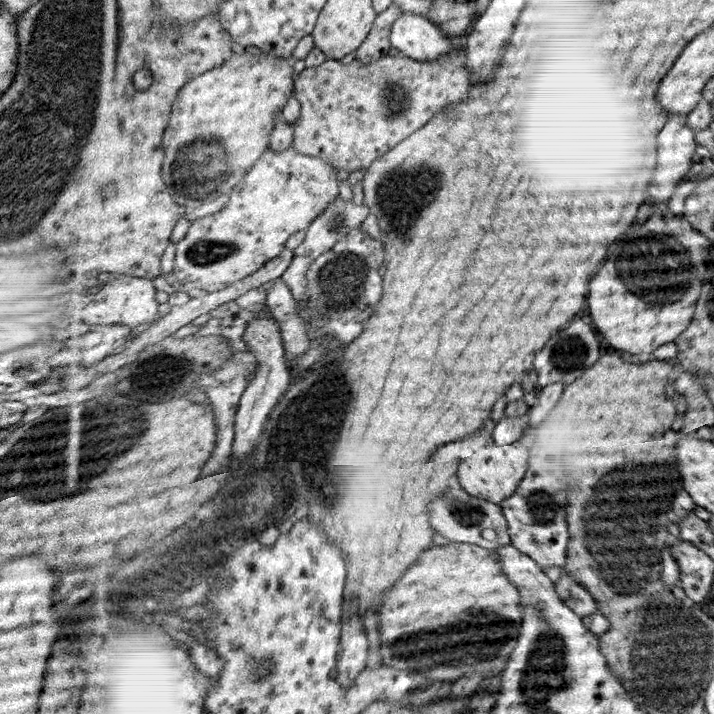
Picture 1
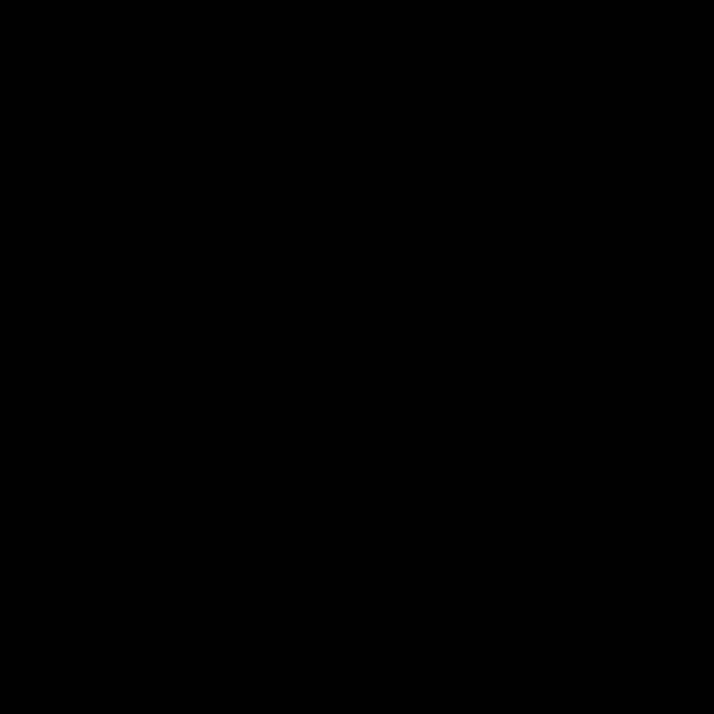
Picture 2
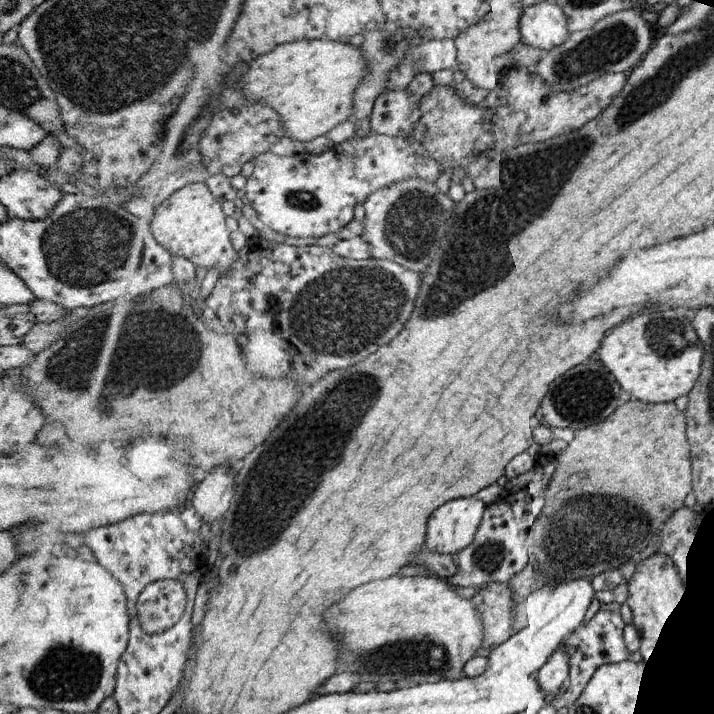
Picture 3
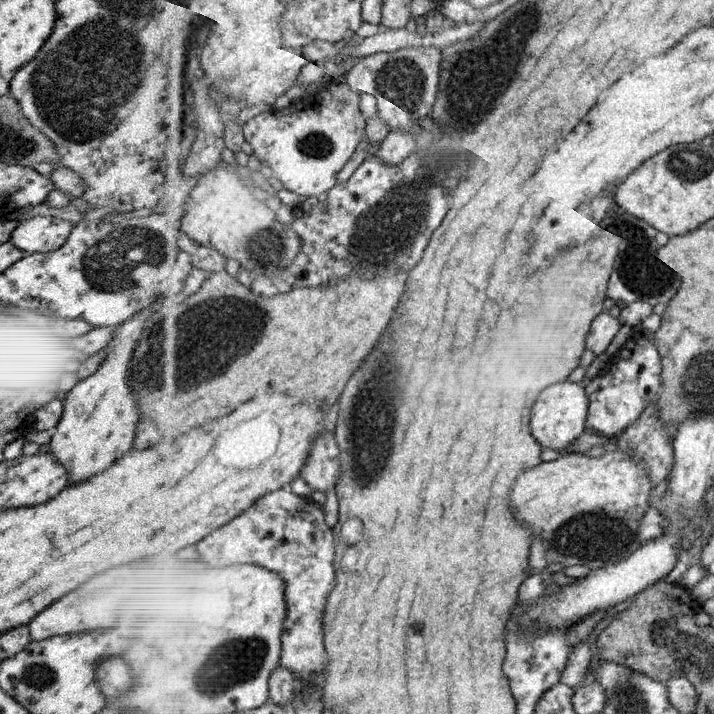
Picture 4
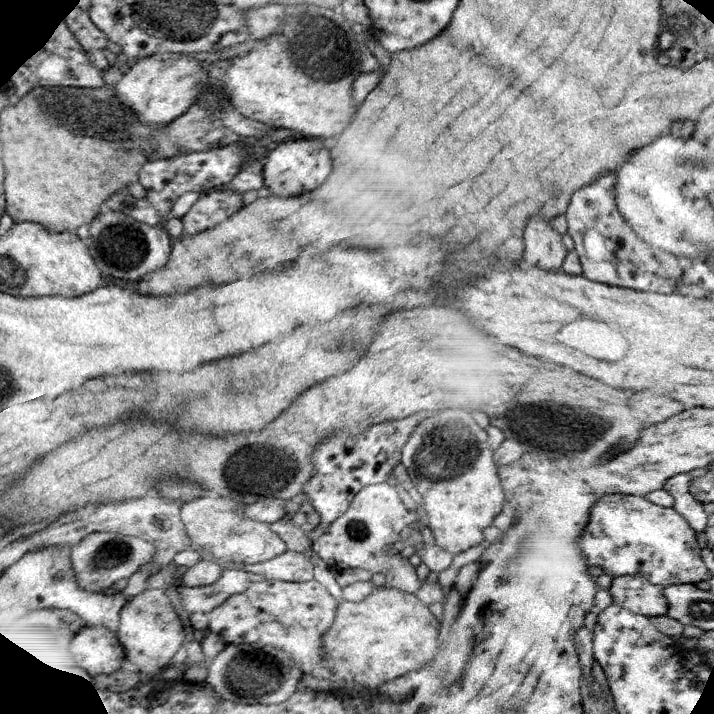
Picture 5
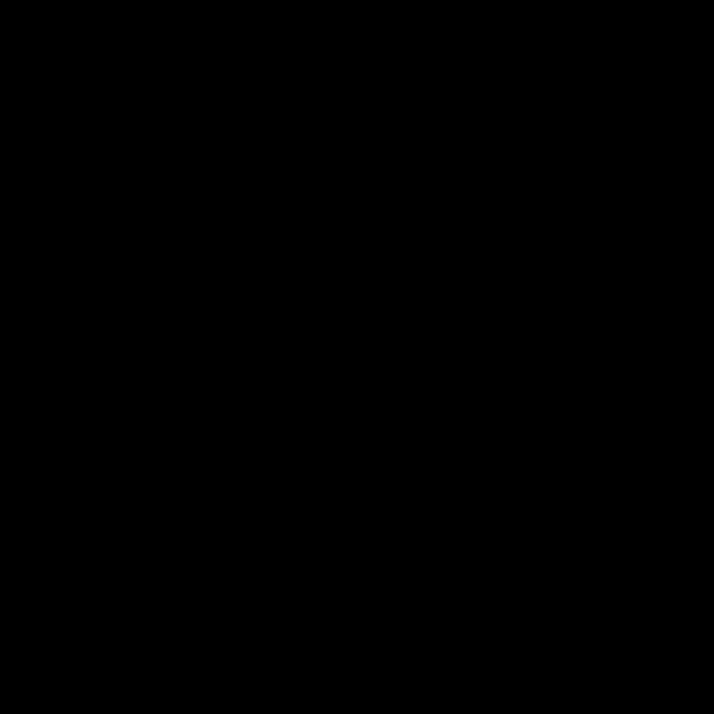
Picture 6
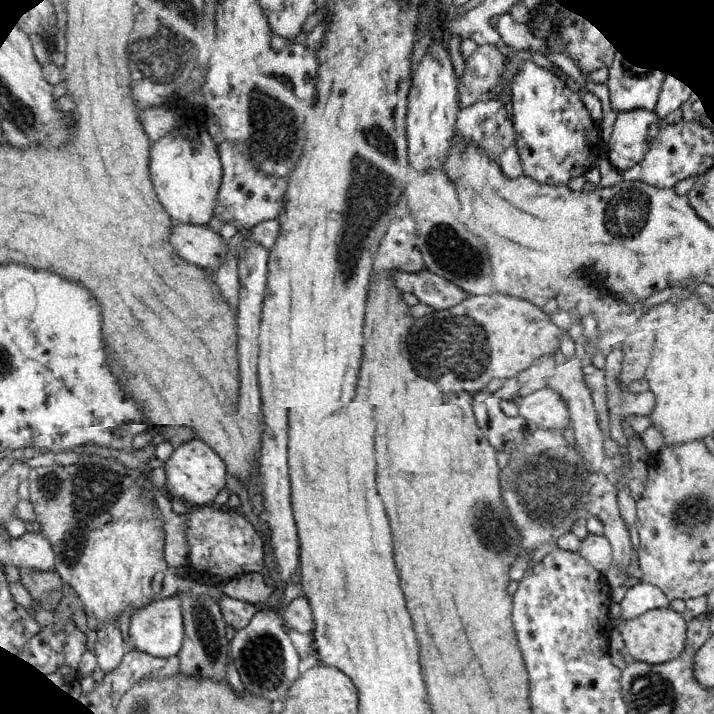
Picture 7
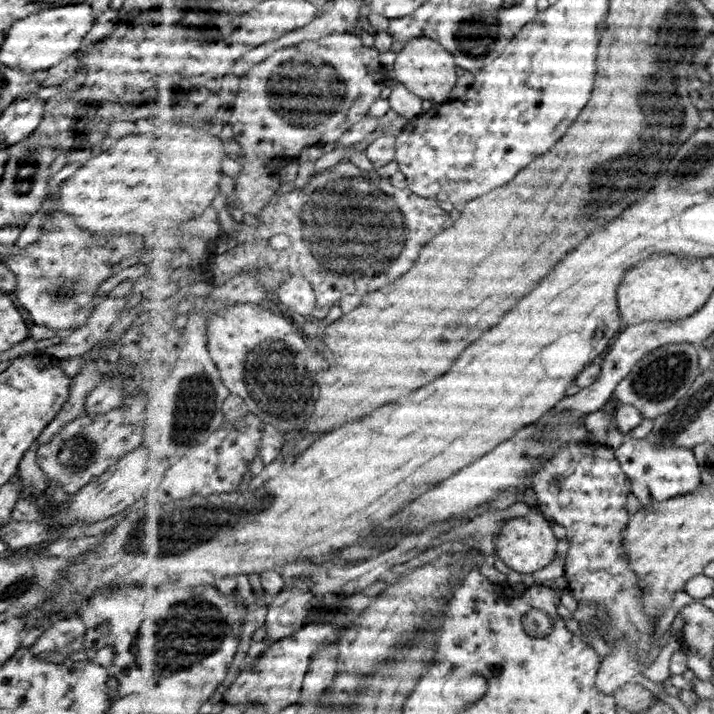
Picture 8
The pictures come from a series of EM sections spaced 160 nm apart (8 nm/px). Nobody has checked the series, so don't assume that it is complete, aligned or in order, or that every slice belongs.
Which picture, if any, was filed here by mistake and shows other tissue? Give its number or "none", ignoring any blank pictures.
none

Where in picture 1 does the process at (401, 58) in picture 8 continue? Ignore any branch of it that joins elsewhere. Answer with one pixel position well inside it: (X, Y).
(348, 21)

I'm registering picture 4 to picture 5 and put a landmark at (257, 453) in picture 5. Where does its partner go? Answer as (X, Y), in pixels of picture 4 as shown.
(455, 174)

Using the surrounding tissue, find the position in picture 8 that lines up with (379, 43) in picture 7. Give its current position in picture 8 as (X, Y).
(53, 590)

